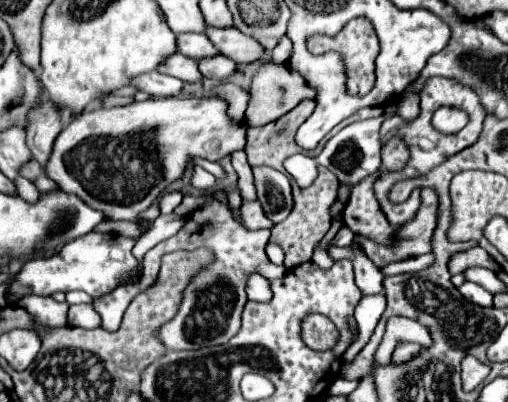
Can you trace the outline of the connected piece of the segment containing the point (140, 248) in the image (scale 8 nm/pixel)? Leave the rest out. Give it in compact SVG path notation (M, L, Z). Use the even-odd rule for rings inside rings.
M172 212L172 214L160 214L160 216L152 222L150 230L136 240L134 256L136 256L138 260L142 260L144 254L146 254L150 248L154 248L158 242L174 236L184 224L186 224L186 218L184 218L184 216L178 216L178 214L174 214L174 212Z

